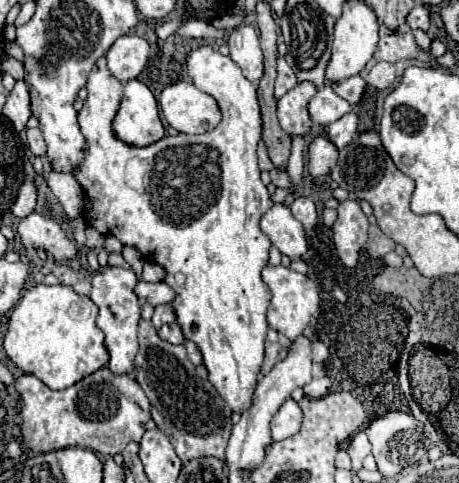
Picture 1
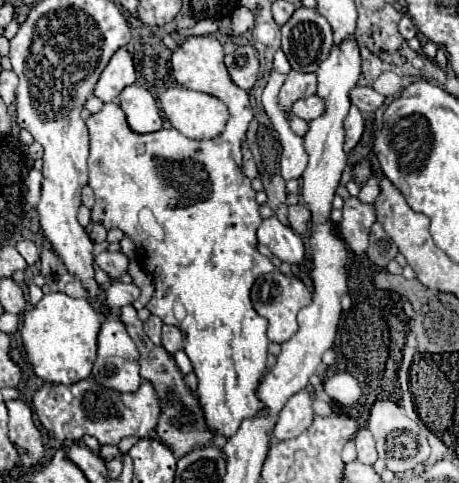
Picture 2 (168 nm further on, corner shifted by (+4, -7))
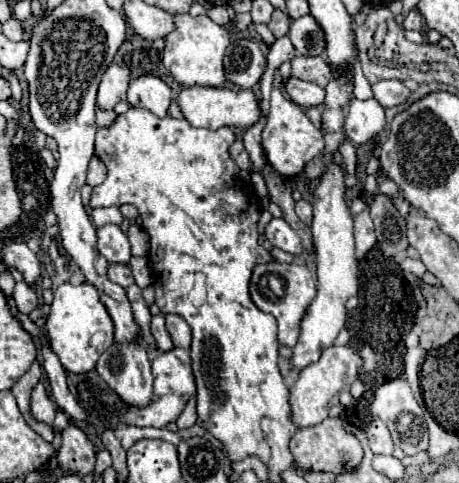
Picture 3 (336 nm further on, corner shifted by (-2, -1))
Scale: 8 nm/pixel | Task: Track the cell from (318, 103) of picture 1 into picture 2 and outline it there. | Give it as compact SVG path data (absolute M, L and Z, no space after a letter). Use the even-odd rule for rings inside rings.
M312 95L312 97L306 97L306 99L296 101L292 113L294 113L296 117L304 119L306 123L310 123L310 121L314 121L318 115L322 115L324 109L326 109L326 107L324 107L322 99L320 99L318 95Z

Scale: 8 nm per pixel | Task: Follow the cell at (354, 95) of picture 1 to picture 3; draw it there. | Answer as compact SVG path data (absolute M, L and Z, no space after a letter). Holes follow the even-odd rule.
M392 79L392 81L378 81L372 85L372 91L374 91L374 97L380 101L382 107L394 107L394 105L402 105L408 101L410 97L410 89Z

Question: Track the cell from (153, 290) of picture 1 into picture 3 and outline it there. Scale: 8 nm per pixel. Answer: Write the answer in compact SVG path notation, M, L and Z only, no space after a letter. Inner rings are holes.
M108 263L108 279L122 287L128 287L134 283L134 277L126 275L126 263Z

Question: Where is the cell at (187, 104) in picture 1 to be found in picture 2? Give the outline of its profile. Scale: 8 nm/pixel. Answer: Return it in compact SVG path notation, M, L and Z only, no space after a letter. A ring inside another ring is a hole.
M186 87L166 89L160 107L170 125L188 139L214 139L228 121L228 109L220 99Z

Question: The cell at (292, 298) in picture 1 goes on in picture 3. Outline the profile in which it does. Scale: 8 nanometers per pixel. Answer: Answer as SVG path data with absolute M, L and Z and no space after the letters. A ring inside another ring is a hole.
M270 261L254 267L250 279L250 297L260 311L276 317L278 341L286 347L294 347L300 335L300 321L304 317L304 309L308 309L310 301L316 297L316 281L306 265Z

